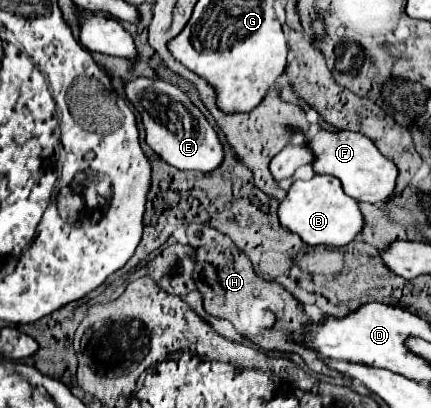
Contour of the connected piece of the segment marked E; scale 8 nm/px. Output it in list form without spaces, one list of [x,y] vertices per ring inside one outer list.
[[[139,77],[125,83],[127,99],[143,115],[147,129],[147,145],[169,165],[177,169],[195,169],[201,173],[211,173],[223,163],[223,145],[217,131],[207,121],[207,117],[191,103],[191,99],[175,85],[167,81],[153,81]]]

